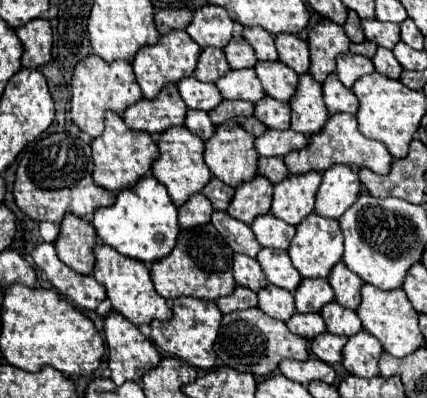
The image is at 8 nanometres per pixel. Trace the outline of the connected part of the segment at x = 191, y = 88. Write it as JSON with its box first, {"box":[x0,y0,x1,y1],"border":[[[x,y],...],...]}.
{"box":[177,76,223,112],"border":[[[193,76],[183,78],[177,84],[177,88],[179,88],[185,104],[191,110],[211,112],[211,110],[215,110],[223,102],[223,96],[221,96],[221,92],[217,90],[215,84],[203,84],[197,78],[193,78]]]}

